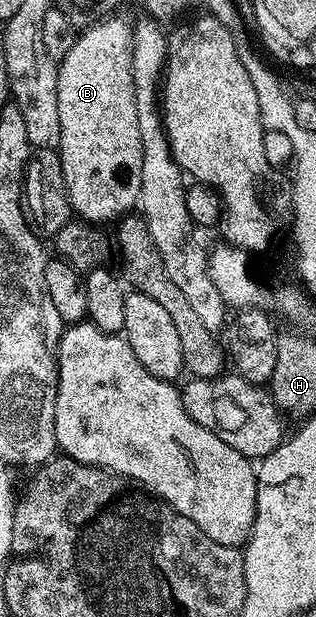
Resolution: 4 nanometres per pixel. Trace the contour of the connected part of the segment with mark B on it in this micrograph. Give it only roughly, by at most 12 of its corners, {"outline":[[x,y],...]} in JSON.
{"outline":[[109,17],[58,63],[73,212],[137,206],[132,32]]}

